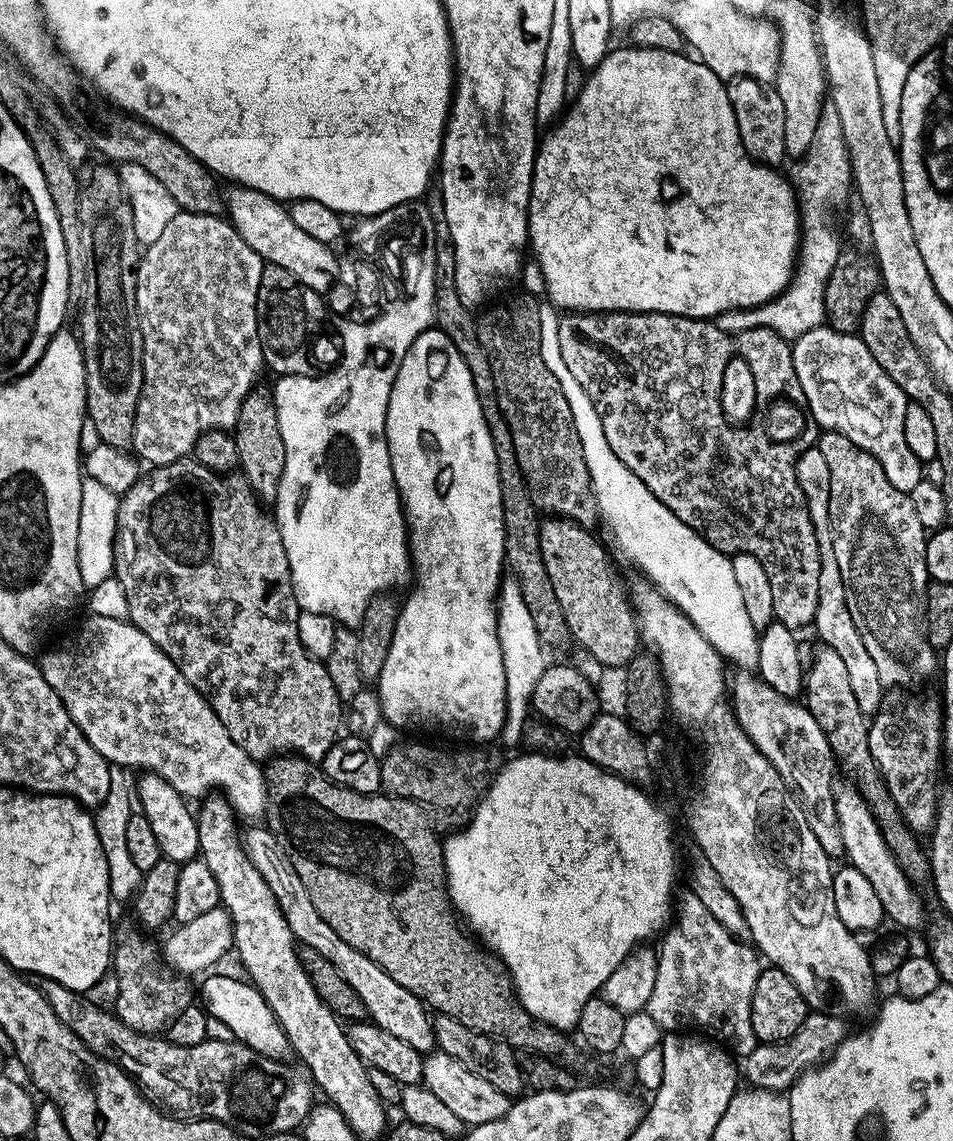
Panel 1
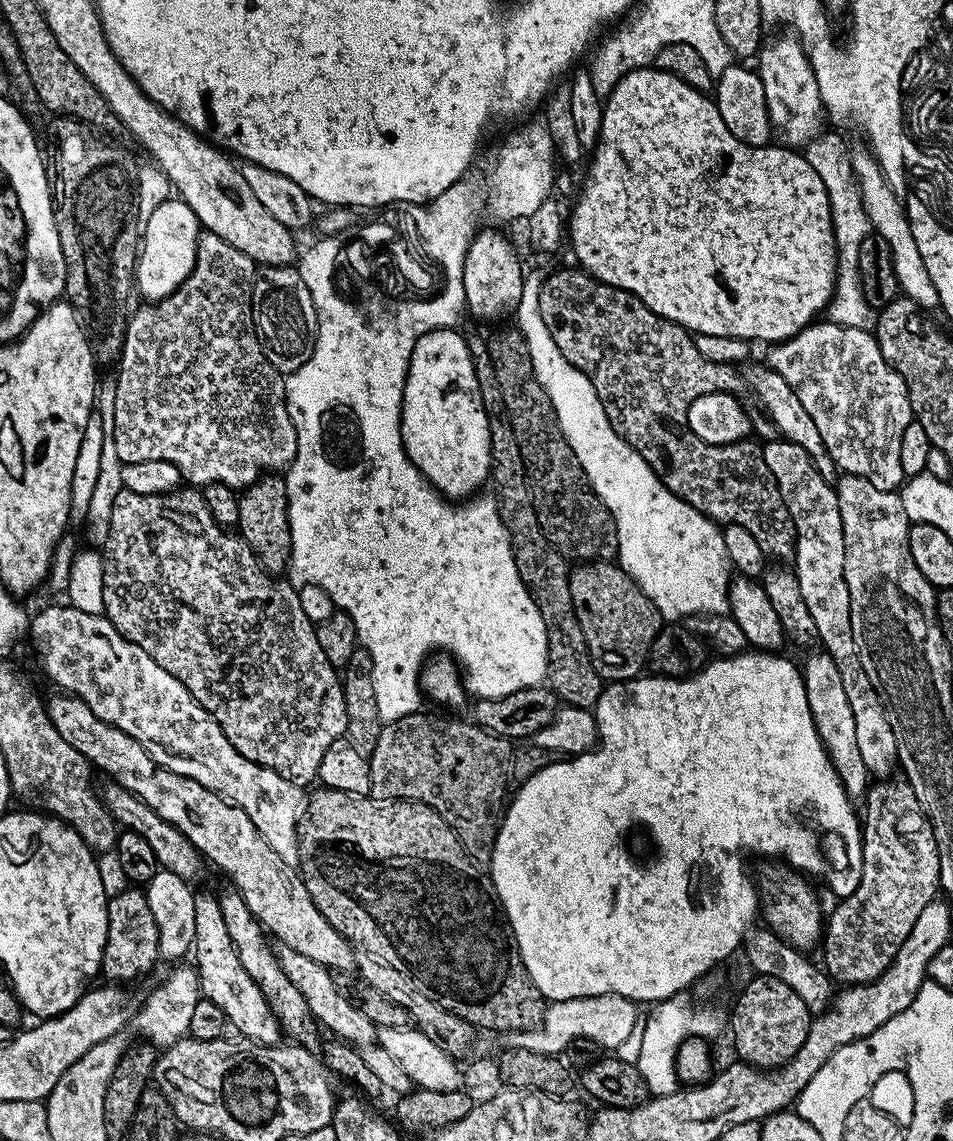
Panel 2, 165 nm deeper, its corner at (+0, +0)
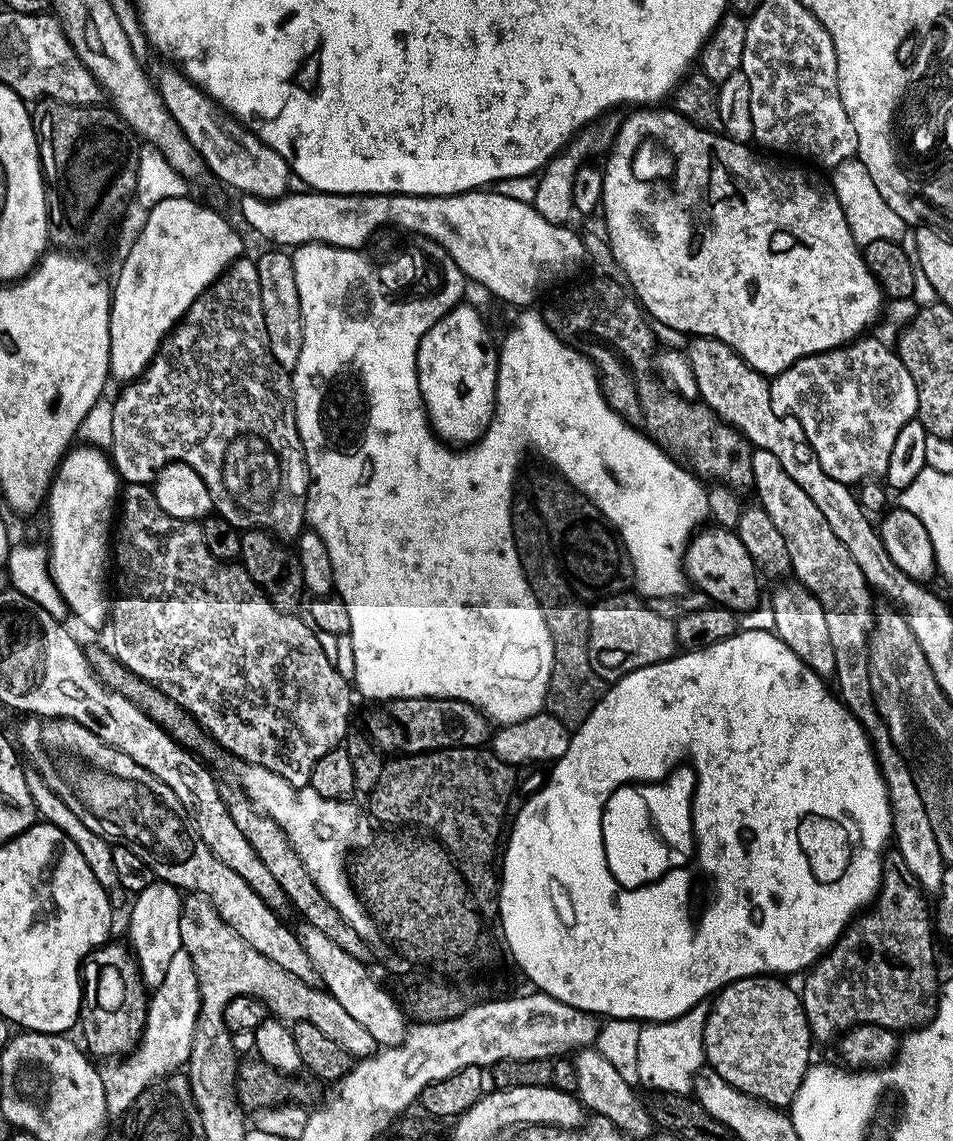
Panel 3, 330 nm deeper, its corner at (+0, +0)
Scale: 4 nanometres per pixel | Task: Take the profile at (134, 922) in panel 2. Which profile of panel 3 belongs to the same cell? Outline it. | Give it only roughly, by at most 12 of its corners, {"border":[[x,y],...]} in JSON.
{"border":[[105,942],[82,968],[78,1032],[123,1058],[148,1021],[131,947]]}

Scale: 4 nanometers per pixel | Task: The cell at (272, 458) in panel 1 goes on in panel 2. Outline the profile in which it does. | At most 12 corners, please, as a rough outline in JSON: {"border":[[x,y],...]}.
{"border":[[265,474],[239,493],[238,534],[261,568],[292,563],[288,486]]}

